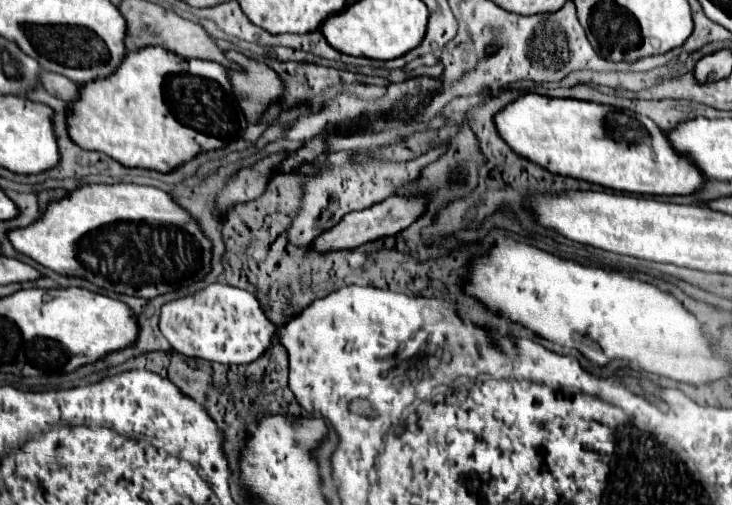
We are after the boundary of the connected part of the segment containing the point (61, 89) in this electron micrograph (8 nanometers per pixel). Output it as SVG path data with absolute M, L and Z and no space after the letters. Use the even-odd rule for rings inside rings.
M42 71L40 79L42 79L42 85L48 93L52 93L52 95L68 101L68 103L76 101L78 95L80 95L80 89L82 89L82 85L78 85L76 81L64 77L64 75L58 75L58 73Z

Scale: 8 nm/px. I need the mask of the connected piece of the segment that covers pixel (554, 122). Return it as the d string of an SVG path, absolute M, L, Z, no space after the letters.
M528 93L496 115L496 127L502 139L520 157L526 157L552 173L584 179L616 191L628 191L638 195L692 195L700 191L706 183L704 177L696 173L696 165L672 153L672 145L668 145L668 137L664 137L666 131L662 131L652 119L636 115L632 111L624 113L608 105L578 99L550 99L536 93Z

